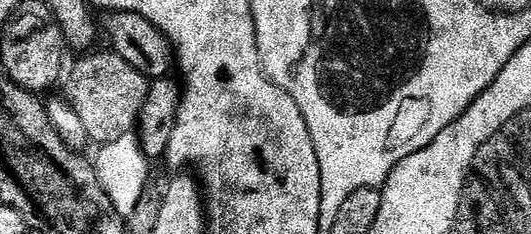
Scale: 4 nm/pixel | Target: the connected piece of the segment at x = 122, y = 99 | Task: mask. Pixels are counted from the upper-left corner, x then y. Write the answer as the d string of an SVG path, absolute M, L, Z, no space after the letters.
M112 49L105 51L94 50L92 53L85 53L81 60L68 68L67 78L64 80L65 92L64 98L68 100L75 113L79 115L79 120L83 121L83 127L89 134L90 140L94 144L104 145L111 142L117 142L124 134L134 133L137 119L141 116L143 101L149 92L150 80L141 75L131 65L127 64L123 58L119 57Z

